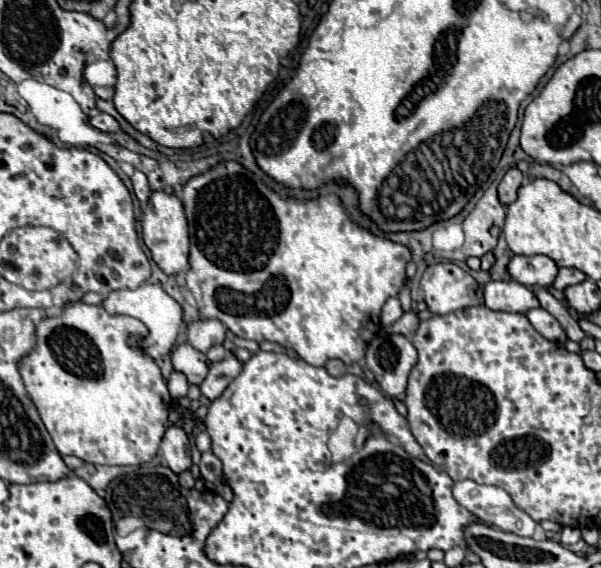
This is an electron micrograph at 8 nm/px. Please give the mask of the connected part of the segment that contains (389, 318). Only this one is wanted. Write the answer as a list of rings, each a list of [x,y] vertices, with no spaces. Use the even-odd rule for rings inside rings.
[[[391,297],[391,299],[383,305],[381,323],[383,323],[383,325],[393,325],[401,315],[403,315],[403,309],[401,309],[399,299],[397,299],[397,297]]]

